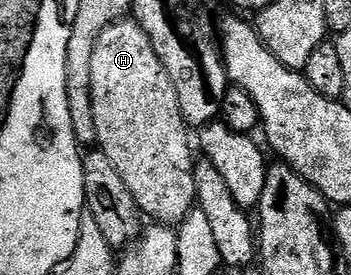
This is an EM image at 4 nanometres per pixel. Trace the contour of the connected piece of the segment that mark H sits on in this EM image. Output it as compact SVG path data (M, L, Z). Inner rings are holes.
M126 17L119 23L112 23L103 33L103 37L99 37L99 41L95 45L95 53L91 55L91 105L95 109L96 146L103 153L107 153L107 158L111 160L111 165L115 165L119 177L123 177L127 189L131 189L131 197L135 197L142 216L149 218L150 215L153 218L150 220L157 225L179 225L182 223L187 217L187 213L193 210L197 201L195 173L193 172L195 154L193 155L193 147L189 144L191 131L179 109L179 97L175 93L175 85L171 85L171 77L167 77L167 69L163 69L163 61L159 61L145 30L132 18Z

